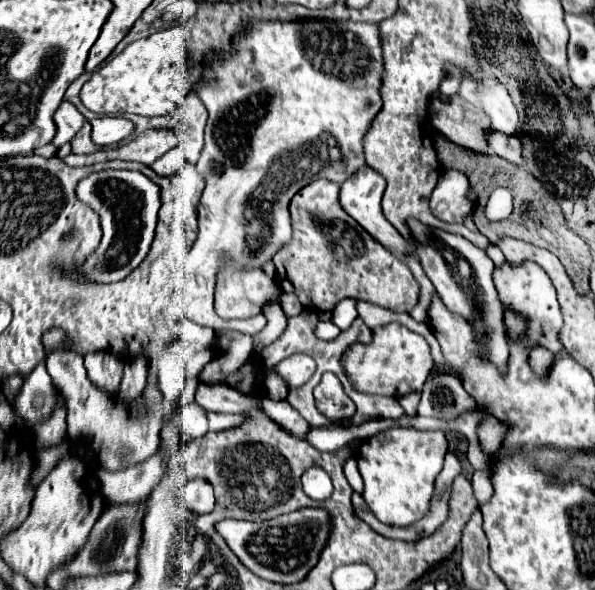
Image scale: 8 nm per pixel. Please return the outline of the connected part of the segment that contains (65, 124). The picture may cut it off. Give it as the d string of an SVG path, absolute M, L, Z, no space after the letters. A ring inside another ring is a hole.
M64 100L60 106L58 106L58 110L56 110L56 114L54 114L54 120L56 120L56 126L58 126L58 134L56 134L56 138L52 140L54 144L64 144L66 140L72 140L72 136L82 128L82 124L84 124L84 116L78 112L78 108L72 104L72 102L68 102L68 100Z

